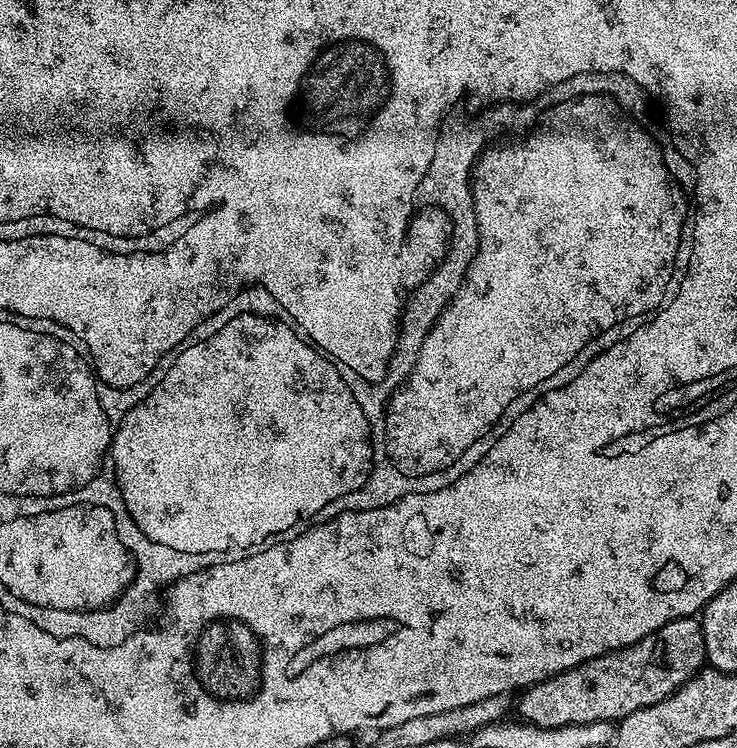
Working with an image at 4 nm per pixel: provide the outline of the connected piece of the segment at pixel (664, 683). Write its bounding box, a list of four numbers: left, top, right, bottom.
[518,616,708,728]

